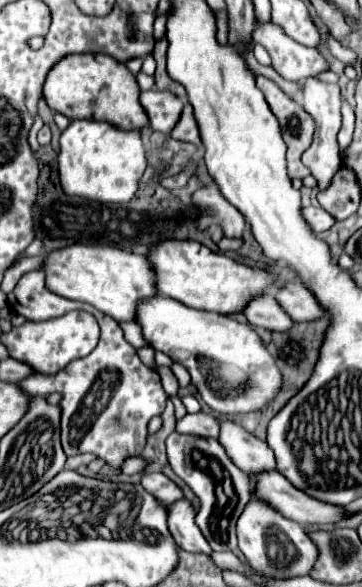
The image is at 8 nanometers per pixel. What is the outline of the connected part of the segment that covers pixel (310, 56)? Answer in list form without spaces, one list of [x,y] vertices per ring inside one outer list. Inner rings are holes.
[[[273,22],[255,24],[253,40],[267,48],[269,56],[273,58],[271,66],[283,80],[301,82],[309,76],[316,76],[329,70],[327,60],[315,48],[307,48],[287,38],[283,30]]]

